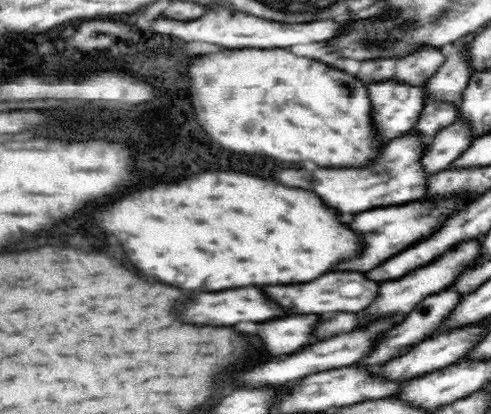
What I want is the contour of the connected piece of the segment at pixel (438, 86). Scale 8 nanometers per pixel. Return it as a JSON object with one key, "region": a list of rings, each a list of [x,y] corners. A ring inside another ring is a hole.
{"region":[[[474,33],[466,34],[439,49],[445,56],[442,66],[427,80],[423,87],[428,102],[432,100],[445,100],[459,104],[463,90],[466,88],[467,79],[474,73],[471,66],[465,60],[463,46],[474,36]]]}

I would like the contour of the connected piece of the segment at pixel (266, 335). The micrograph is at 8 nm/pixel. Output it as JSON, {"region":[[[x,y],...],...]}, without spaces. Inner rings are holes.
{"region":[[[306,314],[258,322],[256,338],[270,354],[292,354],[306,346],[316,320],[316,314]]]}

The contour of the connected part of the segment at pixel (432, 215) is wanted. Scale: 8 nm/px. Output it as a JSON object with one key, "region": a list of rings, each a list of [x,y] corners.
{"region":[[[416,200],[414,204],[406,204],[406,206],[386,206],[386,208],[374,208],[356,214],[348,226],[362,238],[364,248],[356,258],[342,260],[332,270],[356,270],[356,272],[372,270],[380,266],[384,260],[412,246],[414,240],[421,241],[431,235],[446,218],[455,215],[462,208],[462,206],[454,206],[454,202],[446,202],[446,206],[418,206],[418,204],[420,202]]]}

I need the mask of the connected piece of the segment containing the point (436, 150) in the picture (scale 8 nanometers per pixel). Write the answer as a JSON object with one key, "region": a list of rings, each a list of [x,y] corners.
{"region":[[[456,120],[440,129],[423,150],[419,160],[423,171],[431,175],[448,169],[473,140],[471,128],[464,121]]]}

